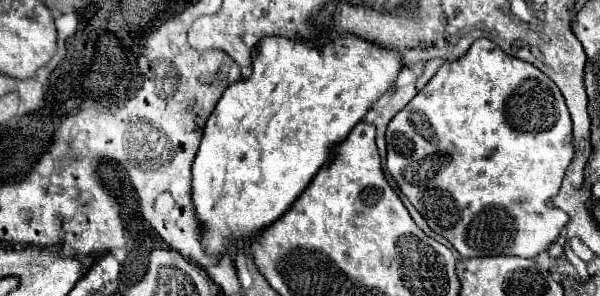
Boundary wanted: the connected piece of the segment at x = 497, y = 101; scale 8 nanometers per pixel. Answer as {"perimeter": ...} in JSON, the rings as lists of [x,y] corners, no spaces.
{"perimeter":[[[477,39],[471,45],[471,49],[465,53],[465,57],[451,63],[445,61],[441,69],[431,77],[431,81],[391,119],[387,127],[387,171],[399,185],[401,193],[411,201],[411,205],[427,219],[427,225],[435,233],[445,237],[459,251],[461,257],[481,257],[481,255],[535,257],[547,251],[547,247],[557,239],[559,231],[569,221],[569,215],[565,211],[549,203],[553,197],[557,197],[561,181],[573,161],[573,155],[575,155],[575,145],[573,145],[571,117],[559,87],[537,67],[503,53],[493,41],[487,41],[487,39]]]}

